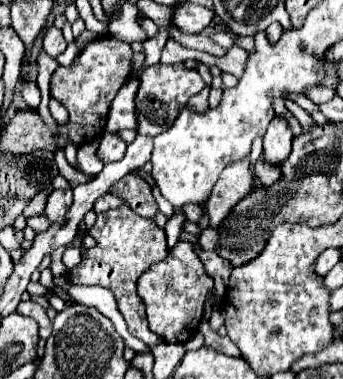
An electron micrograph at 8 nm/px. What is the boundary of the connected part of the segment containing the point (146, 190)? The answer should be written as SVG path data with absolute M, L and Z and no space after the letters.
M132 173L123 176L123 180L115 182L109 192L119 196L129 208L135 206L131 210L143 218L155 218L155 214L159 212L151 187L140 176Z

